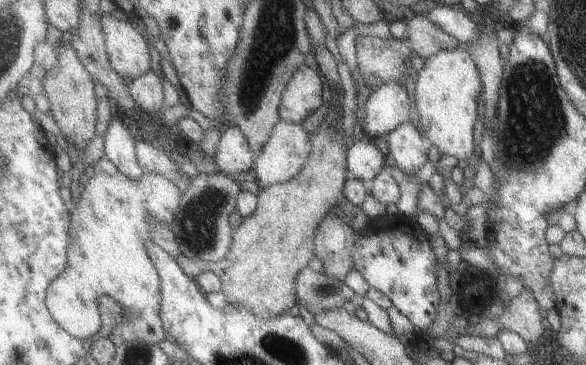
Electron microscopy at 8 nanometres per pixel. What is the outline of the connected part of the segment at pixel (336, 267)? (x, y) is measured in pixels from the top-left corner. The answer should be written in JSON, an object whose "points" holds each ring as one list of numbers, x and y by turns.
{"points":[[329,211,318,223,314,237,314,257,323,263,323,273,344,281,353,268,351,249,355,245,355,229]]}

